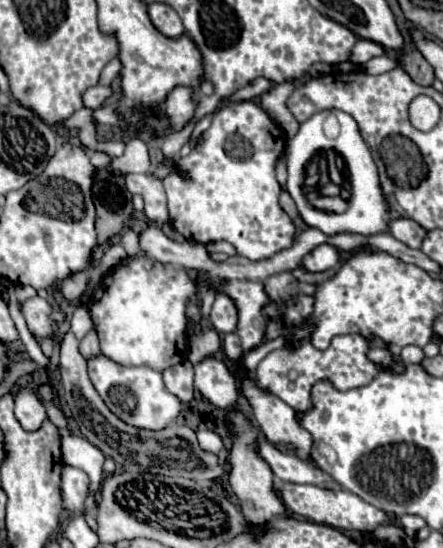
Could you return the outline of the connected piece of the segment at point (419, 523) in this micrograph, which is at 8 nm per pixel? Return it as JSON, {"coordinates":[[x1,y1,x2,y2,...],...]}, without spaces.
{"coordinates":[[401,516,399,522,401,522,401,526,403,526,407,532,417,532,417,530,421,530,423,526,427,526,421,516]]}

